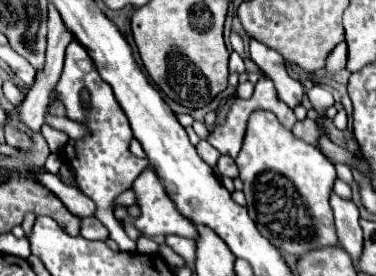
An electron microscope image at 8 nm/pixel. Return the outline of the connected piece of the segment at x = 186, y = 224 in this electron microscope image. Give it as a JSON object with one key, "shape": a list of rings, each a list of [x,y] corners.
{"shape":[[[145,169],[143,177],[133,183],[133,191],[137,193],[141,209],[141,217],[133,219],[133,223],[141,233],[157,239],[165,235],[181,235],[193,239],[193,223],[177,211],[159,177],[151,169]]]}

